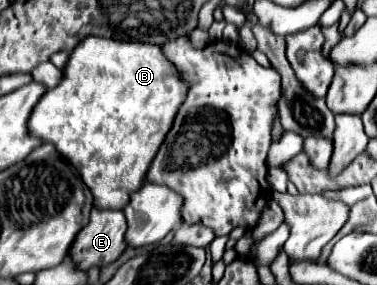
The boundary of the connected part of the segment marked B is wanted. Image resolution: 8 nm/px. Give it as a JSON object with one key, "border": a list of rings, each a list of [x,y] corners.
{"border":[[[91,35],[71,53],[63,71],[63,81],[47,91],[35,105],[29,119],[29,131],[45,143],[53,143],[57,151],[79,169],[93,193],[95,207],[123,209],[125,203],[129,203],[131,193],[141,189],[147,169],[173,125],[173,115],[177,115],[177,107],[185,101],[187,89],[189,85],[169,59],[165,59],[161,47]]]}

